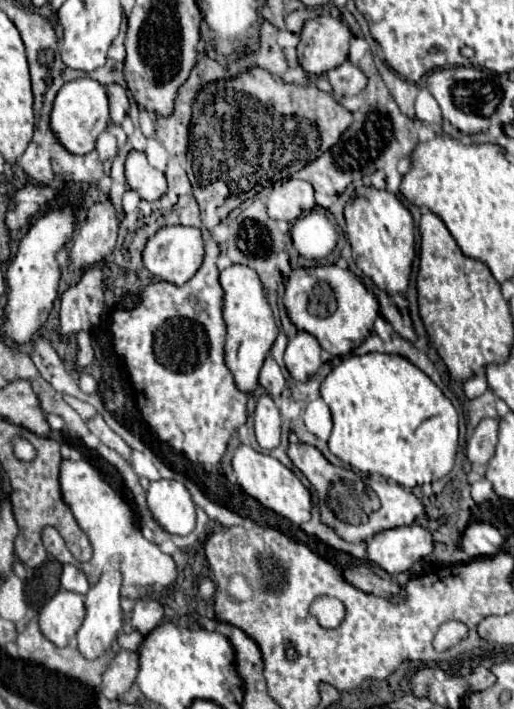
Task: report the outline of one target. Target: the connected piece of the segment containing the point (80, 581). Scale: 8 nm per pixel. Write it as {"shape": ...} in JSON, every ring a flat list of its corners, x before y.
{"shape":[[65,564,63,566,63,574,61,574,61,586,69,592,75,594,85,594,89,590,89,582,87,576,73,564]]}

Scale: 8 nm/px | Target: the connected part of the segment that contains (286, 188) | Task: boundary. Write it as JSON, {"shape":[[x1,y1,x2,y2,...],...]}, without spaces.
{"shape":[[287,180,275,186,267,198,267,214,273,220,293,222,303,214,311,212,315,206,313,186,305,180]]}

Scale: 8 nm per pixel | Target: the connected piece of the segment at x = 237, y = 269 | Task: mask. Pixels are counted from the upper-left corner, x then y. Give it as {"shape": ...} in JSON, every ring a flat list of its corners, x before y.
{"shape":[[233,264,227,270,221,272,219,284,225,292,223,296,223,318,225,318,225,362,231,370,235,384,241,392,251,394,257,390,257,376,261,370,263,360,267,358,275,338,277,338,277,326,273,320,271,306,267,304,263,286,259,282,259,276,249,266]]}

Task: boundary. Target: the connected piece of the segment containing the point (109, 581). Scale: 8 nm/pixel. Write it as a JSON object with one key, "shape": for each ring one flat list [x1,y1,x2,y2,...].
{"shape":[[105,570,97,584,91,586,91,590,85,594,85,620,81,628,77,630,77,642,79,652,85,658,99,658,105,654,105,650,111,648,111,642,115,640,117,632,123,626,123,610,121,610,121,572,119,570]]}

